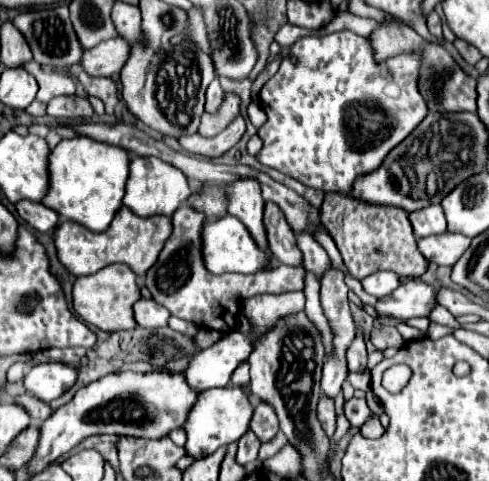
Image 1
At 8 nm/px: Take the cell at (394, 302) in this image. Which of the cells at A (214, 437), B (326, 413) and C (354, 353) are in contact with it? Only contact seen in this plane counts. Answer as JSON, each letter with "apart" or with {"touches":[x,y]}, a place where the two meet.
{"A":"apart","B":"apart","C":"apart"}

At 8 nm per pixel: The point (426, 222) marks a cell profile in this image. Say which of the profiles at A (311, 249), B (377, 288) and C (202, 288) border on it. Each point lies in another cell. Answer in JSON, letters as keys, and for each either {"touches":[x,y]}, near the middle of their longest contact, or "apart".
{"A":"apart","B":"apart","C":"apart"}

